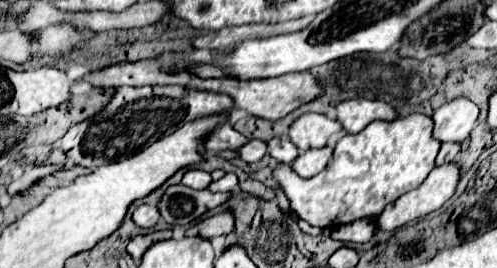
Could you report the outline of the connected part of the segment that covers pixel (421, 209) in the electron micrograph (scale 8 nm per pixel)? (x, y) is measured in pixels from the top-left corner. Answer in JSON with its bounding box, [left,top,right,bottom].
[375,162,461,232]

